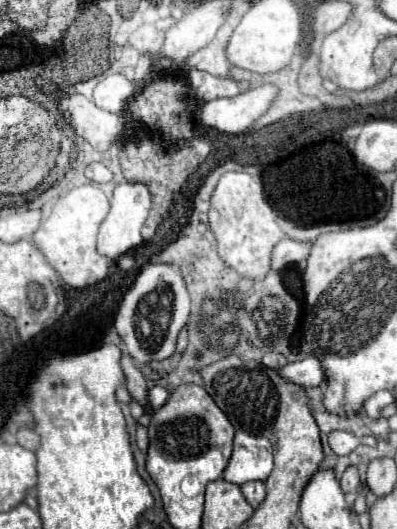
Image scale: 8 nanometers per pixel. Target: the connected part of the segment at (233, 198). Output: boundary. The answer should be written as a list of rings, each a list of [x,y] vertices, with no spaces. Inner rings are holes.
[[[227,171],[219,179],[211,195],[209,227],[217,239],[217,253],[225,265],[251,281],[265,279],[269,273],[271,249],[285,237],[277,223],[277,213],[263,199],[261,179],[243,171]]]

